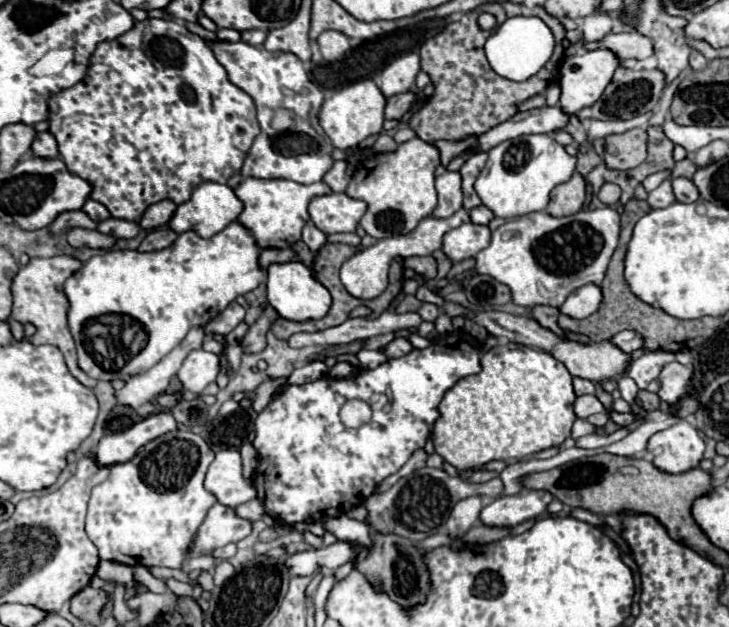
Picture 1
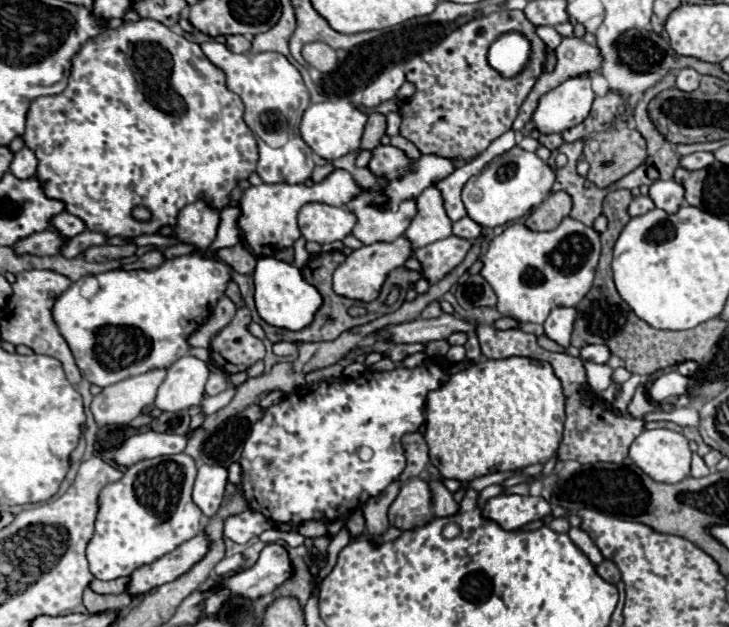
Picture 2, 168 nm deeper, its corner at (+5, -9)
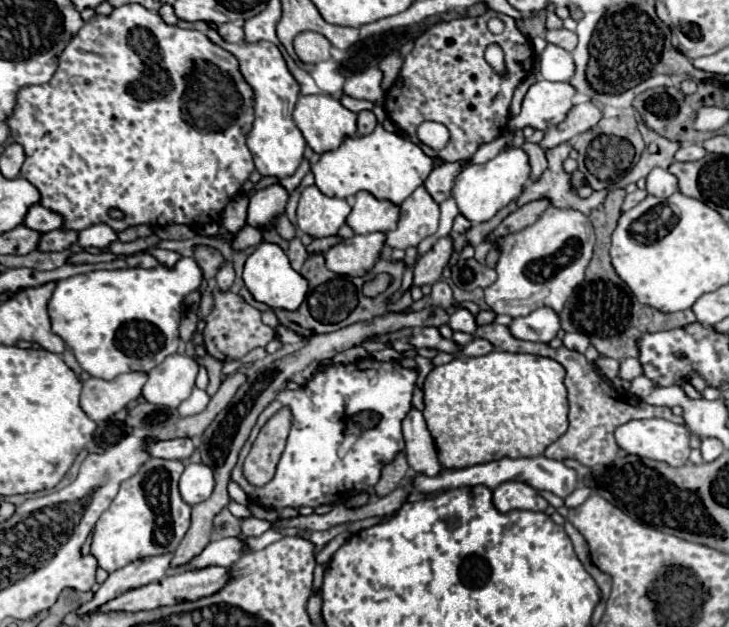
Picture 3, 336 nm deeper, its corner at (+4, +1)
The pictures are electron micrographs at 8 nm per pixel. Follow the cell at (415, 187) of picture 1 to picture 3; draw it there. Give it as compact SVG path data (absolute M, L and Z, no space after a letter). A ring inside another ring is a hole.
M359 191L355 195L353 209L347 217L347 225L359 235L375 233L375 231L391 231L397 227L399 205L391 201L379 201L367 191Z

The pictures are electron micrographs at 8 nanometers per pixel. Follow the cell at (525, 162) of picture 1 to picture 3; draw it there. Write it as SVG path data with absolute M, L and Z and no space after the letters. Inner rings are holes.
M507 147L495 159L485 165L467 165L455 181L453 197L461 215L465 215L473 225L489 221L499 209L507 207L511 201L519 199L525 183L531 179L531 163L529 155L523 147Z

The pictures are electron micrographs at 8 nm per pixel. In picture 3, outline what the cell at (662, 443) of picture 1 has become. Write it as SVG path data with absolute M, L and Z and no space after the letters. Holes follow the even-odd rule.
M641 419L641 421L629 421L615 431L615 439L621 449L625 449L631 455L647 457L655 461L663 461L671 467L681 467L689 461L691 445L689 445L689 431L685 425L677 425L665 419Z

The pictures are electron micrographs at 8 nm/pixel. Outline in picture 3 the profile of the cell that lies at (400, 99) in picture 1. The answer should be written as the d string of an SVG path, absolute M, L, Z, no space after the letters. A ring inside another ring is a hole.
M361 111L357 119L357 135L369 135L377 127L377 117L373 111Z

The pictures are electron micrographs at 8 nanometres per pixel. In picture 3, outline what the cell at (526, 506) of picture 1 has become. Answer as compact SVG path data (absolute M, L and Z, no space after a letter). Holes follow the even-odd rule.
M525 481L501 483L497 489L493 489L493 503L501 513L509 513L513 509L545 511L549 507L549 503L539 495L539 491Z

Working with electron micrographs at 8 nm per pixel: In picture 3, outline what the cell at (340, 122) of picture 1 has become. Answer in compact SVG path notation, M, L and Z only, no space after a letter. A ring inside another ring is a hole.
M303 95L297 101L297 107L293 111L293 121L303 133L307 145L315 153L327 153L341 145L345 137L353 137L357 131L357 113L349 111L341 105L339 99L333 99L331 95Z

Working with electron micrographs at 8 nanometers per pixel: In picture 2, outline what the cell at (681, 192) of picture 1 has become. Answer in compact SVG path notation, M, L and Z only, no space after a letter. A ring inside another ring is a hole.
M674 179L670 181L654 181L650 185L650 199L658 209L664 209L668 213L676 213L680 205L684 205L684 187L676 183Z

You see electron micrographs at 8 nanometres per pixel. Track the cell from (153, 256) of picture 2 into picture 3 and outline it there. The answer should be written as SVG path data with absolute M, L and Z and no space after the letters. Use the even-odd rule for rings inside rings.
M143 251L143 253L137 253L137 255L131 255L131 257L125 257L125 259L117 259L117 261L123 261L123 267L145 267L145 269L151 269L151 267L155 267L159 261L151 255L151 253L147 253L147 251Z

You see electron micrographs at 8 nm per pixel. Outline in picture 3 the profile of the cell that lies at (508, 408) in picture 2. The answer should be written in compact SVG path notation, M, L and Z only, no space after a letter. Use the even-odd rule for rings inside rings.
M497 349L481 357L455 357L451 363L435 367L423 385L423 415L441 465L447 469L465 469L465 465L499 461L501 457L519 459L543 455L545 449L567 431L567 391L563 377L563 365L549 357Z

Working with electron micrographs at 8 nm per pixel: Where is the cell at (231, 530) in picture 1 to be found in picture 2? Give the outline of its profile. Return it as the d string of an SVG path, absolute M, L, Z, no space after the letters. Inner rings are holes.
M204 533L188 539L176 551L170 551L156 559L150 565L138 567L136 571L130 573L130 581L126 585L126 593L130 595L142 595L154 587L160 587L172 579L178 579L188 567L198 563L208 551L208 539Z

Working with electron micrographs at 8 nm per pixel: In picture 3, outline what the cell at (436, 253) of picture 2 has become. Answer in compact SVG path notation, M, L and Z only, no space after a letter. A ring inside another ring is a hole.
M451 235L439 237L437 243L417 261L413 283L421 287L421 285L433 285L435 281L439 281L443 269L449 263L451 253L453 253L453 237Z

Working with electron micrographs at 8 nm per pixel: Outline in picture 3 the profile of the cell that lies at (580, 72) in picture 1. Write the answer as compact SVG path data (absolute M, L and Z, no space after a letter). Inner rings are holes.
M539 79L527 91L521 113L517 117L511 117L509 129L517 131L531 125L533 129L547 131L549 127L555 127L567 117L569 109L573 107L575 93L577 91L571 83L553 83Z

